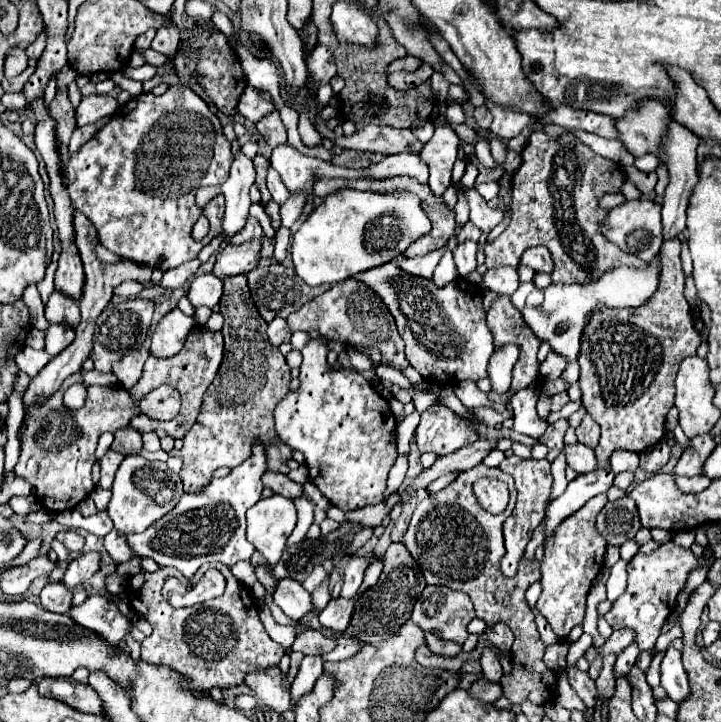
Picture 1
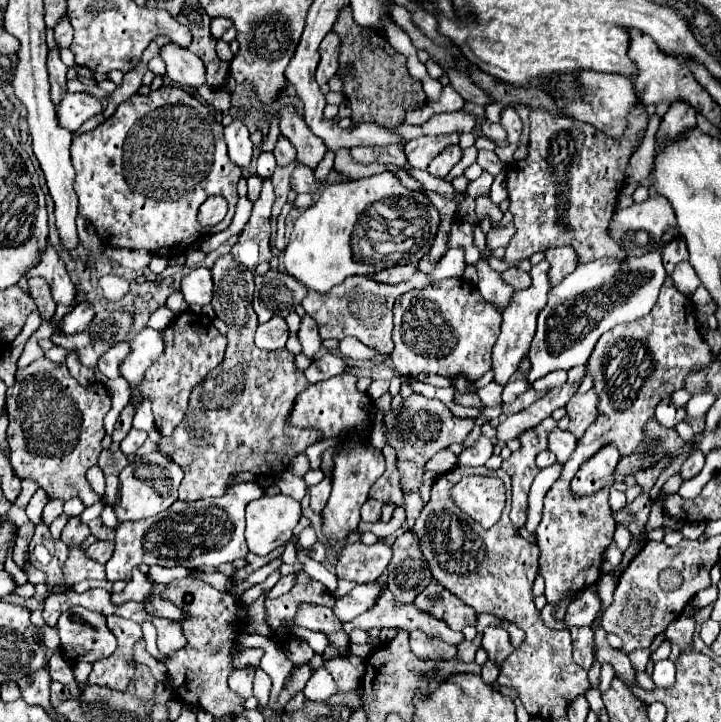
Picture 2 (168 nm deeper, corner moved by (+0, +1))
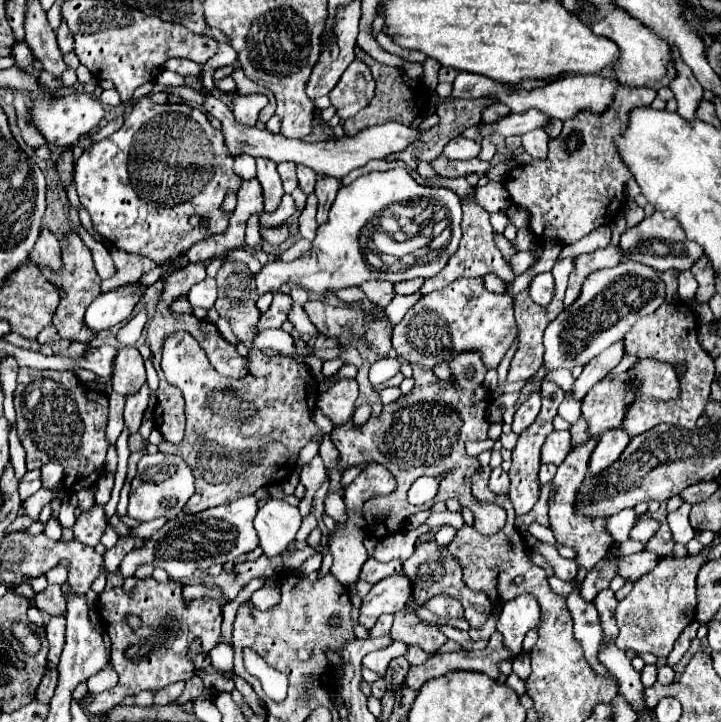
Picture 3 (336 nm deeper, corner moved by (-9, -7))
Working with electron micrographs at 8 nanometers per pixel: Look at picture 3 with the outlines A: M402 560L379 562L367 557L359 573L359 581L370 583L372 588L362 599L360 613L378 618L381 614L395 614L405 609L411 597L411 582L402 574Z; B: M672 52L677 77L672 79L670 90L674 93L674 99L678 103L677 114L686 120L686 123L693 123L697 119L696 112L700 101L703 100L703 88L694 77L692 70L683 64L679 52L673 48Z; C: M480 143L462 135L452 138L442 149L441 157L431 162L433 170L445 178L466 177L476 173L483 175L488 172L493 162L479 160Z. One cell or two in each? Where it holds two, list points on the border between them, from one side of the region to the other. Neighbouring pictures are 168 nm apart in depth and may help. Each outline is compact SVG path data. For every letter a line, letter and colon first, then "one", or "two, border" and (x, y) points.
A: two, border (401, 574), (389, 575), (372, 585)
B: one
C: two, border (441, 157), (446, 157), (450, 160), (465, 160), (476, 157)

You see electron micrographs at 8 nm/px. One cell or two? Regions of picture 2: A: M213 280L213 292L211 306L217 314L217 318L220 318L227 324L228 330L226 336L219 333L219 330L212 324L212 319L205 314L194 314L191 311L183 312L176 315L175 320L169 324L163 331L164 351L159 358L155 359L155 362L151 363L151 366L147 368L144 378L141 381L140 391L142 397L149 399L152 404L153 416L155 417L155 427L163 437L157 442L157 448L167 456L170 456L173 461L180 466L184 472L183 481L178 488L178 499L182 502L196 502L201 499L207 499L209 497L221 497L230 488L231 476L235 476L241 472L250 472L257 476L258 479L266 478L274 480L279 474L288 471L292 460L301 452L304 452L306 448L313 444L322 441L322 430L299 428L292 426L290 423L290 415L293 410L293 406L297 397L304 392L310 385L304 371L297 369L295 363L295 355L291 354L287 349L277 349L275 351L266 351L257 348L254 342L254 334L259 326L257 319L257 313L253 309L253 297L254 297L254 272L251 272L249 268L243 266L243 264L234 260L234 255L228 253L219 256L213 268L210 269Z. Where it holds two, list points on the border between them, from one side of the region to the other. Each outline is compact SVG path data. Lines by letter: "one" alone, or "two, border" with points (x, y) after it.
A: two, border (225, 336), (222, 361), (191, 390), (180, 421), (170, 434), (163, 436)

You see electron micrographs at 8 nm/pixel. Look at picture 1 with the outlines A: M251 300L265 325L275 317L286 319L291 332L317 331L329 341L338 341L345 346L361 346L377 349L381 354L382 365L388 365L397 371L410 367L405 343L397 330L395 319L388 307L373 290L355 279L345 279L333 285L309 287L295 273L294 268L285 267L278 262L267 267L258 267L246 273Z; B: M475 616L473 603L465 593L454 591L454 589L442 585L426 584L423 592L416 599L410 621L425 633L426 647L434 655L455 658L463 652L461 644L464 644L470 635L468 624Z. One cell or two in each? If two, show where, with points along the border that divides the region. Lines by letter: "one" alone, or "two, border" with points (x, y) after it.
A: two, border (328, 290), (324, 290), (285, 318)
B: two, border (425, 633), (431, 632), (442, 639), (460, 644)

